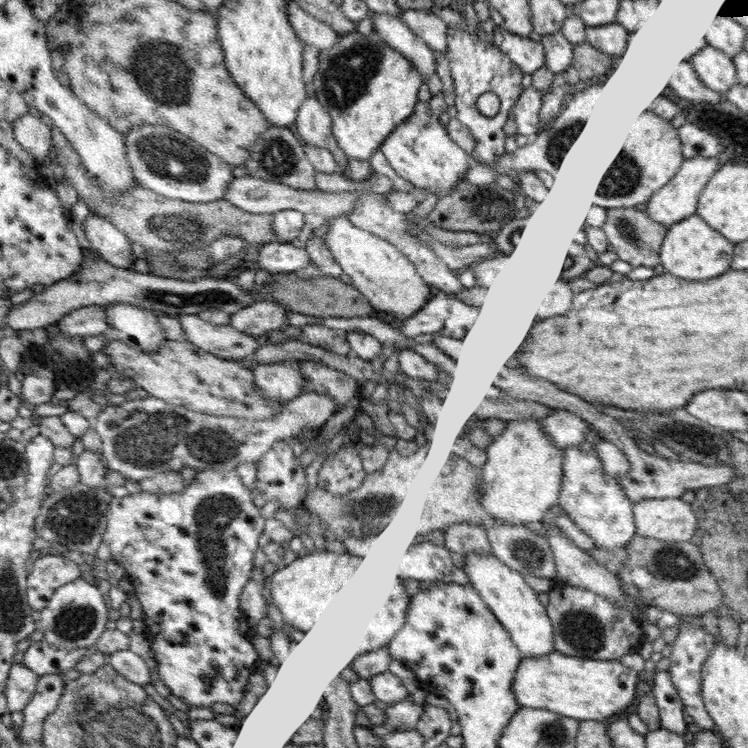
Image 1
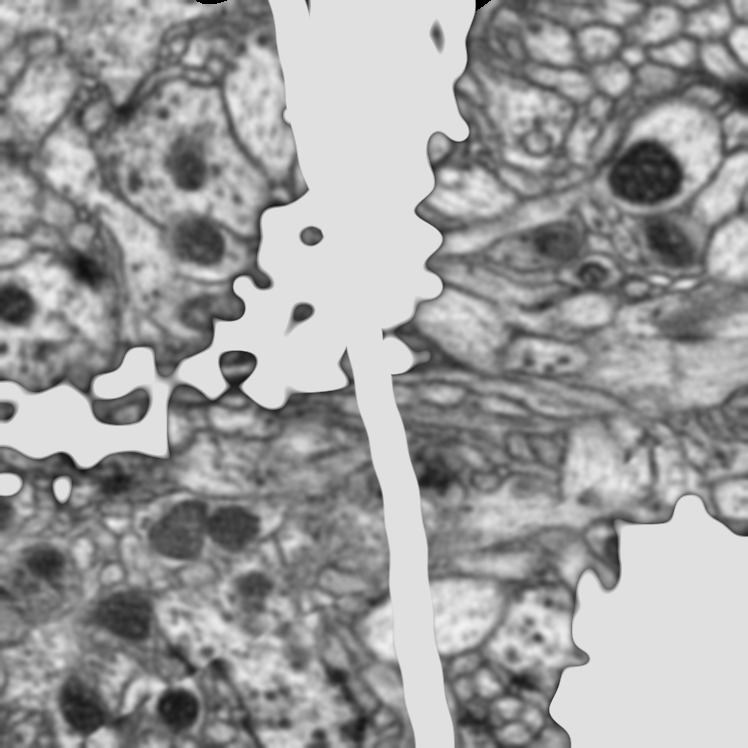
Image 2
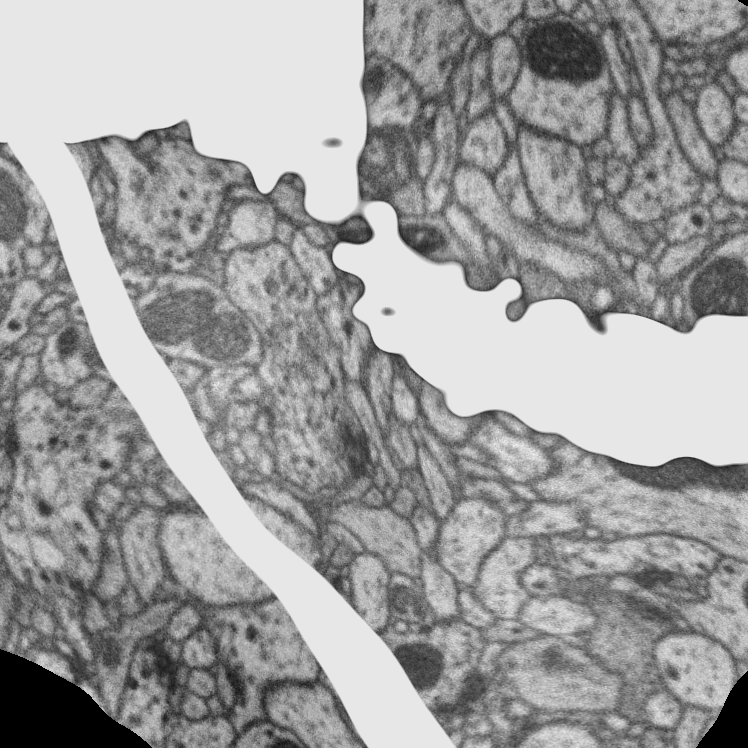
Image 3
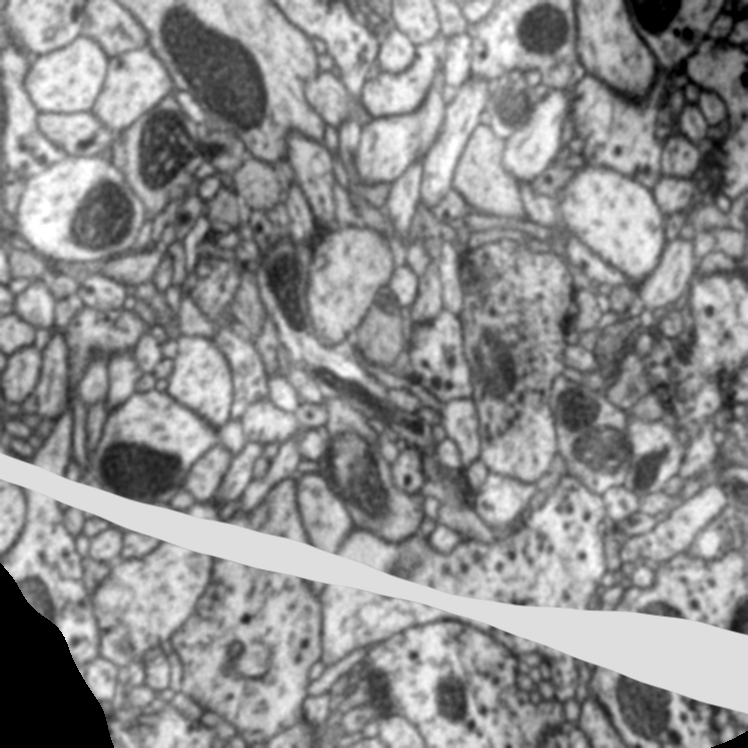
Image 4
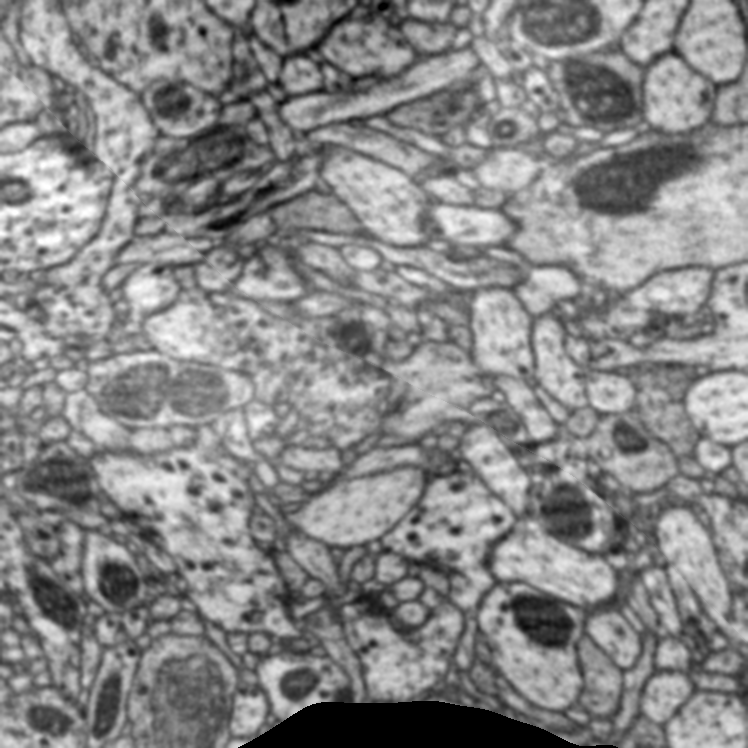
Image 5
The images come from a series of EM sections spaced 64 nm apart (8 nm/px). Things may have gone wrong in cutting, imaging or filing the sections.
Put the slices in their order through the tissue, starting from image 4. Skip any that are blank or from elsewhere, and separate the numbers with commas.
4, 3, 5, 2, 1

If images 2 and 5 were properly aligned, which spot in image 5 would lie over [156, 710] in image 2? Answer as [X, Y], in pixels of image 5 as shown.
[99, 595]

